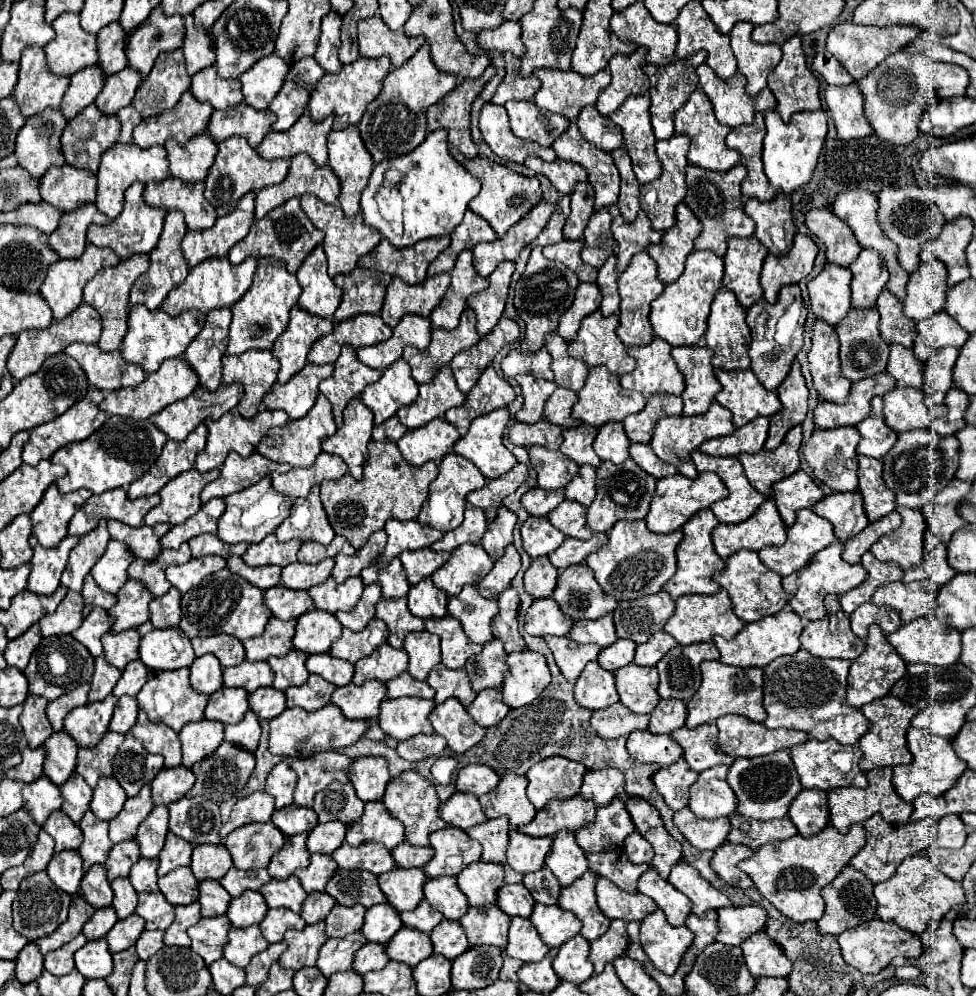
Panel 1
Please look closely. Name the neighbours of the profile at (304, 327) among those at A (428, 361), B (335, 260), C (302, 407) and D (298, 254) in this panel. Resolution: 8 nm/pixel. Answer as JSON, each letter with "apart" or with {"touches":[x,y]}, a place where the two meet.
{"A":"apart","B":"apart","C":{"touches":[293,375]},"D":"apart"}

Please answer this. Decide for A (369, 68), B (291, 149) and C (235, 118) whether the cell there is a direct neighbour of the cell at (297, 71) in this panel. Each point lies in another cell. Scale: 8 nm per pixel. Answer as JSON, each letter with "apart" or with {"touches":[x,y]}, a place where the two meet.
{"A":{"touches":[311,91]},"B":{"touches":[290,126]},"C":{"touches":[274,115]}}

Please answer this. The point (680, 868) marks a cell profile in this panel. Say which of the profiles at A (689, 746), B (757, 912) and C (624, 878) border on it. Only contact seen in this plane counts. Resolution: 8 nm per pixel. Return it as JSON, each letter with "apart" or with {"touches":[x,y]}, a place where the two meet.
{"A":"apart","B":{"touches":[724,906]},"C":"apart"}

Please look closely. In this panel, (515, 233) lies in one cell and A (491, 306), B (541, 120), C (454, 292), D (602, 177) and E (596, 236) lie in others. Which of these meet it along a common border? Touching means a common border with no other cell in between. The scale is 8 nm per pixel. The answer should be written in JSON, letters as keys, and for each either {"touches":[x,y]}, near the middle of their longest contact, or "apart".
{"A":{"touches":[498,264]},"B":"apart","C":{"touches":[475,267]},"D":"apart","E":"apart"}

